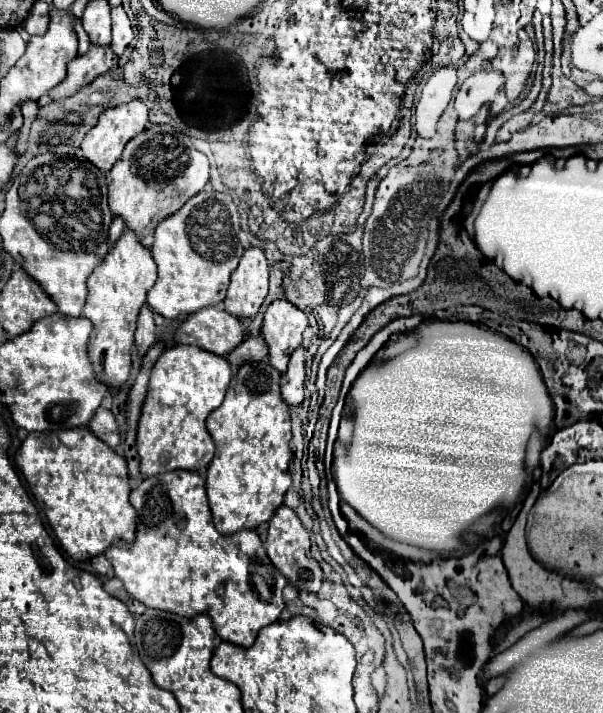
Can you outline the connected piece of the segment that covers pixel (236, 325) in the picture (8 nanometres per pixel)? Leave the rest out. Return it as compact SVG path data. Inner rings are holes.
M206 307L184 319L174 333L176 343L192 343L214 355L228 355L244 341L242 321L236 321L220 307Z

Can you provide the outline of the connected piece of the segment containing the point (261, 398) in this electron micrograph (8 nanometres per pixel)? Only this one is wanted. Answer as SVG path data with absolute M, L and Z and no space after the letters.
M246 363L232 377L224 403L206 419L216 451L206 475L206 495L218 533L256 529L272 519L292 485L290 413L280 397L280 373L268 363Z

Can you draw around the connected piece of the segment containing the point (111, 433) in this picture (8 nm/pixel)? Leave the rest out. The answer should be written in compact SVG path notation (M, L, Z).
M98 407L96 415L90 419L88 427L98 439L102 439L112 449L120 443L120 431L118 431L118 425L116 425L116 419L114 419L112 411L108 411L104 407Z

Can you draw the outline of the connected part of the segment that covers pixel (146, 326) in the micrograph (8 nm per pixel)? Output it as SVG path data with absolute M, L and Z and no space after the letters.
M144 305L140 309L138 315L138 323L136 323L136 349L140 353L146 353L150 349L150 345L154 345L156 341L156 325L154 325L154 311Z

